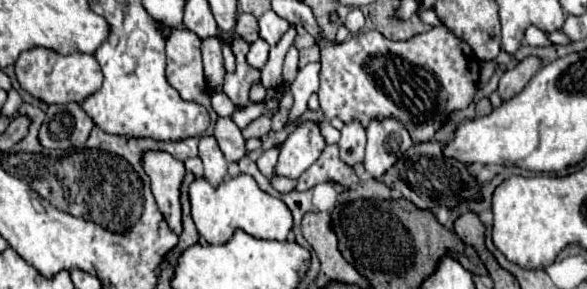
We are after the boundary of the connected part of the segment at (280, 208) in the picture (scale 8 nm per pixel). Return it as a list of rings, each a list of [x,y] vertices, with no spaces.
[[[248,174],[222,182],[218,188],[212,188],[204,178],[196,178],[190,184],[190,204],[192,204],[192,218],[196,222],[196,228],[208,244],[228,242],[228,238],[238,228],[254,238],[282,242],[288,238],[294,226],[288,206],[282,200],[262,192],[254,182],[254,178],[250,178]]]

